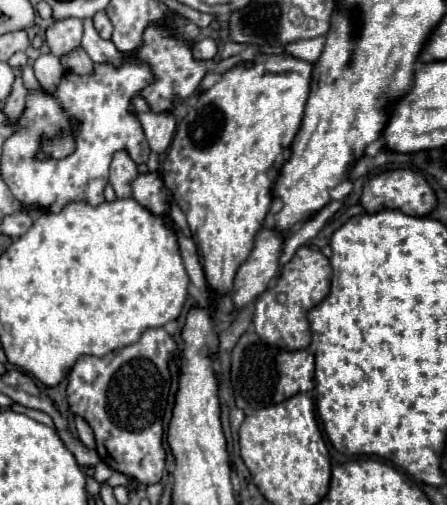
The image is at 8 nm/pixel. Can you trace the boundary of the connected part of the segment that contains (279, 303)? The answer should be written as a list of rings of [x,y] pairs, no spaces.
[[[300,246],[292,260],[282,268],[280,280],[258,296],[254,304],[254,328],[256,334],[268,344],[284,344],[288,350],[302,350],[310,344],[310,326],[302,312],[310,310],[328,296],[332,268],[330,260],[312,246]]]

